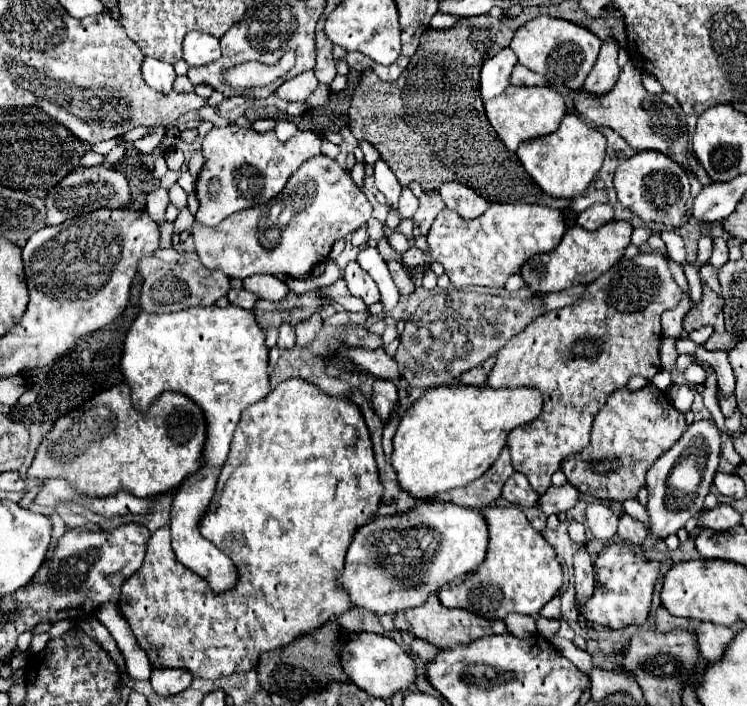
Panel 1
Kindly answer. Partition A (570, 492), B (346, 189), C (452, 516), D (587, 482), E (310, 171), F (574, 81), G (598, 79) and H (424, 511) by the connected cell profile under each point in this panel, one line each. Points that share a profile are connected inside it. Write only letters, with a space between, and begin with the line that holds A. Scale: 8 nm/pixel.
A
B E
C H
D
F
G

